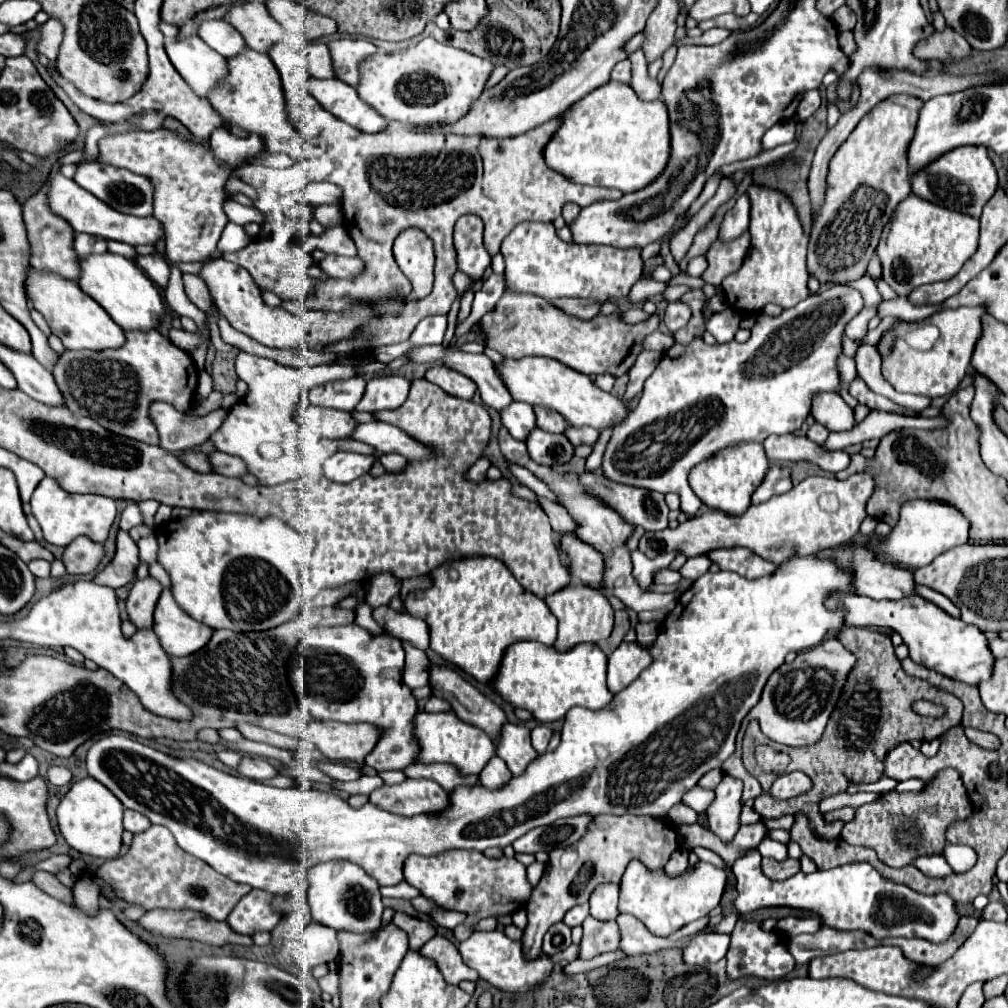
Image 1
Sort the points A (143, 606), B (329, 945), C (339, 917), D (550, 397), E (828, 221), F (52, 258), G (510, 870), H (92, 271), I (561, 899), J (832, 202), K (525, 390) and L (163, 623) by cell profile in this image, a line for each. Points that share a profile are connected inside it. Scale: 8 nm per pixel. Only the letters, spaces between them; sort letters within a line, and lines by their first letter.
A
B
C
D K
E J
F
G
H
I
L

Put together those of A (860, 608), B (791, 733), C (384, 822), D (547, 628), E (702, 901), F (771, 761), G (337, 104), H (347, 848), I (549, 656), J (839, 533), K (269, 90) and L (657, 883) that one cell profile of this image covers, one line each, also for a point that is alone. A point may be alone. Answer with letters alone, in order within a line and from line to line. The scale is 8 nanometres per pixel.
A
B
C H
D
E L
F
G
I
J
K

